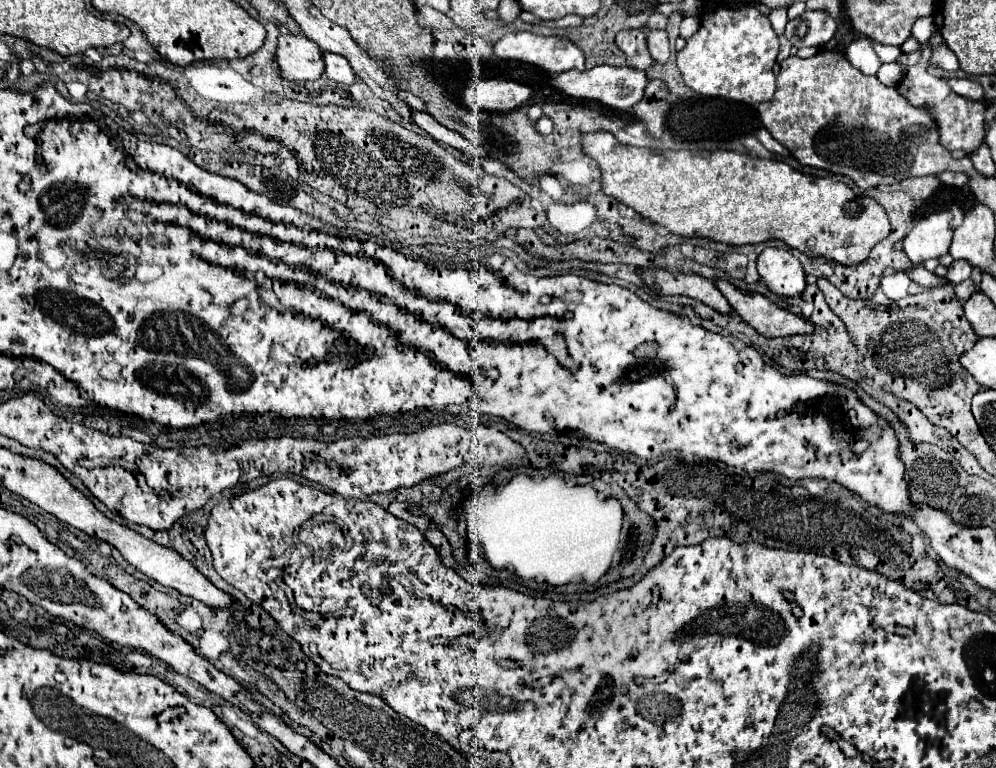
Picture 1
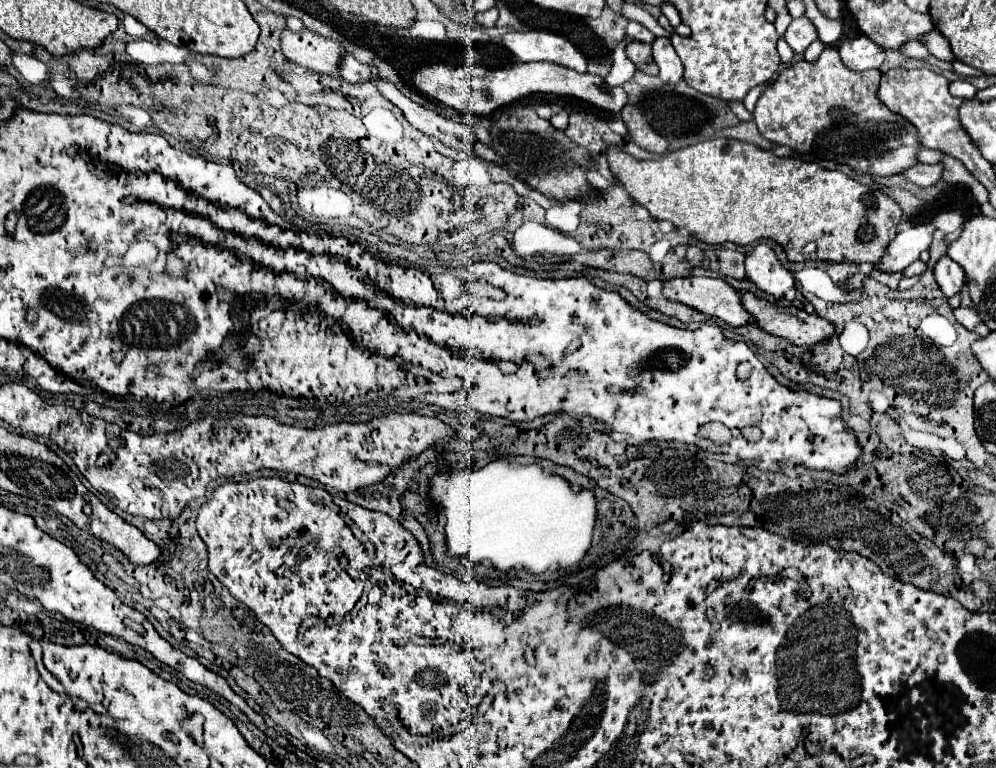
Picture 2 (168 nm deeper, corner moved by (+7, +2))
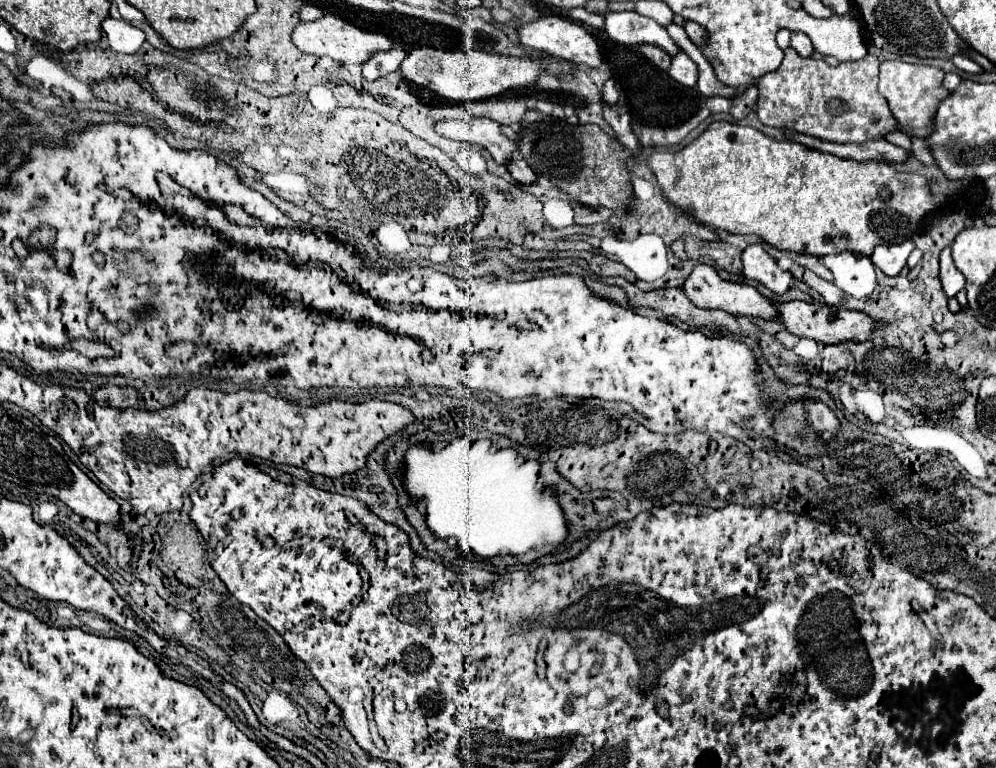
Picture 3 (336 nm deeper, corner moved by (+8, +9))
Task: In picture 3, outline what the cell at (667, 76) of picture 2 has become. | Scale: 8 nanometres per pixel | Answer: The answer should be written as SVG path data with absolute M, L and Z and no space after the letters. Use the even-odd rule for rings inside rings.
M678 53L676 57L672 57L672 65L670 65L668 73L678 83L688 85L688 87L696 87L698 67L696 67L696 63L686 53Z

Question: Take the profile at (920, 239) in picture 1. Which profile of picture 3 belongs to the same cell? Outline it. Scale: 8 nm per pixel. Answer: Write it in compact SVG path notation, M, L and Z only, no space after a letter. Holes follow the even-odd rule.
M904 241L900 245L880 245L872 253L872 263L884 271L888 277L896 277L904 267L914 249L912 241Z

